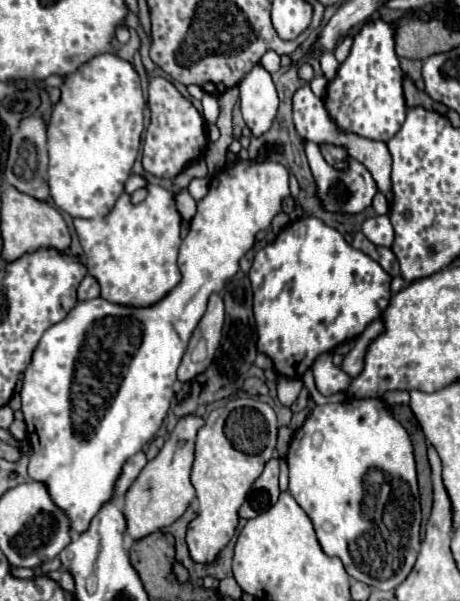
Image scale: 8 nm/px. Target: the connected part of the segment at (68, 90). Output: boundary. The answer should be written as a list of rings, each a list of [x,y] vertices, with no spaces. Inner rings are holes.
[[[100,54],[100,56],[92,58],[88,64],[80,66],[74,74],[66,76],[64,86],[62,86],[62,98],[54,106],[52,118],[50,118],[50,124],[48,124],[48,158],[50,158],[48,186],[50,186],[50,196],[52,196],[52,202],[56,204],[56,208],[62,210],[62,212],[68,212],[72,218],[104,218],[104,214],[110,214],[112,206],[116,204],[116,198],[124,192],[124,182],[132,174],[132,164],[138,156],[142,130],[144,130],[144,96],[142,96],[142,88],[140,88],[140,78],[138,78],[132,64],[118,58],[116,54]]]

